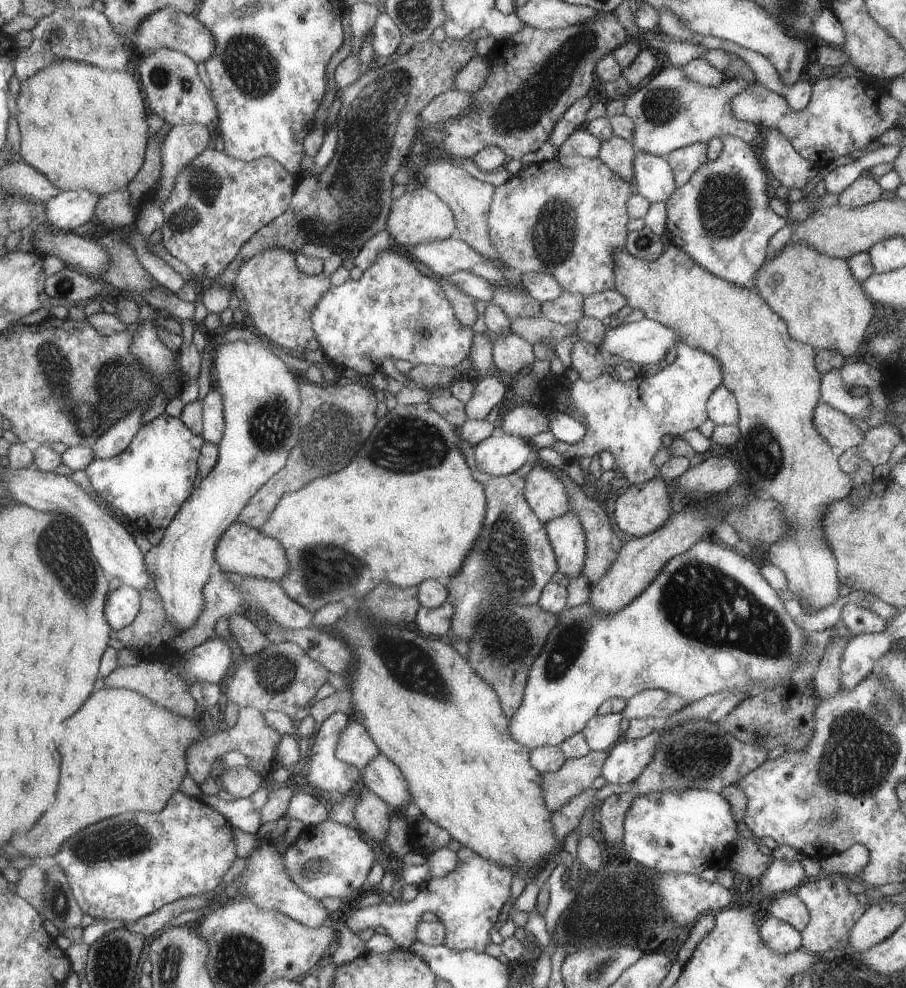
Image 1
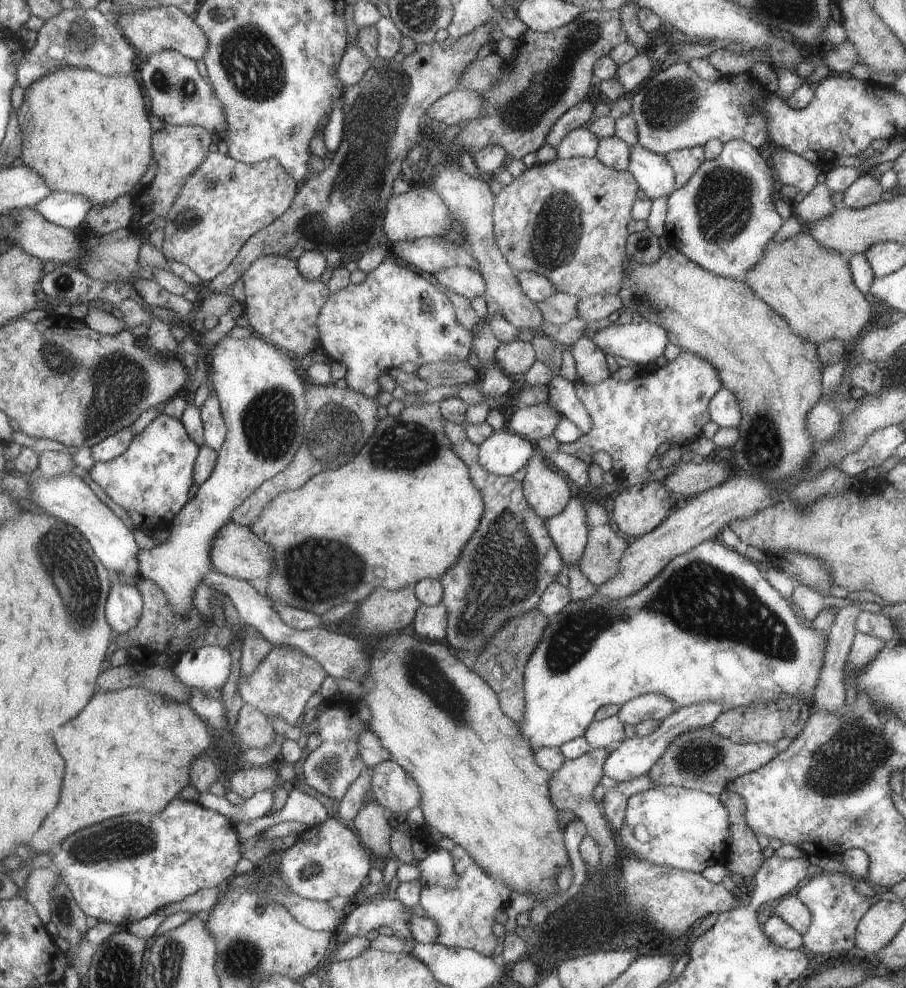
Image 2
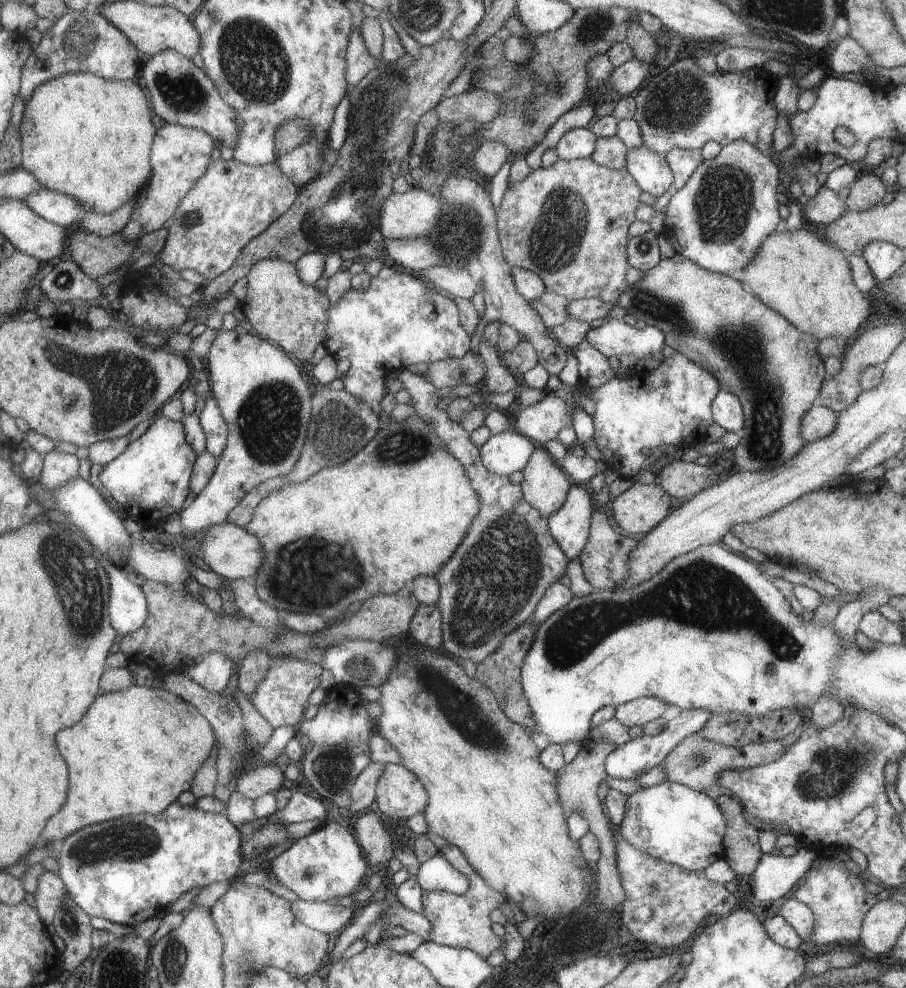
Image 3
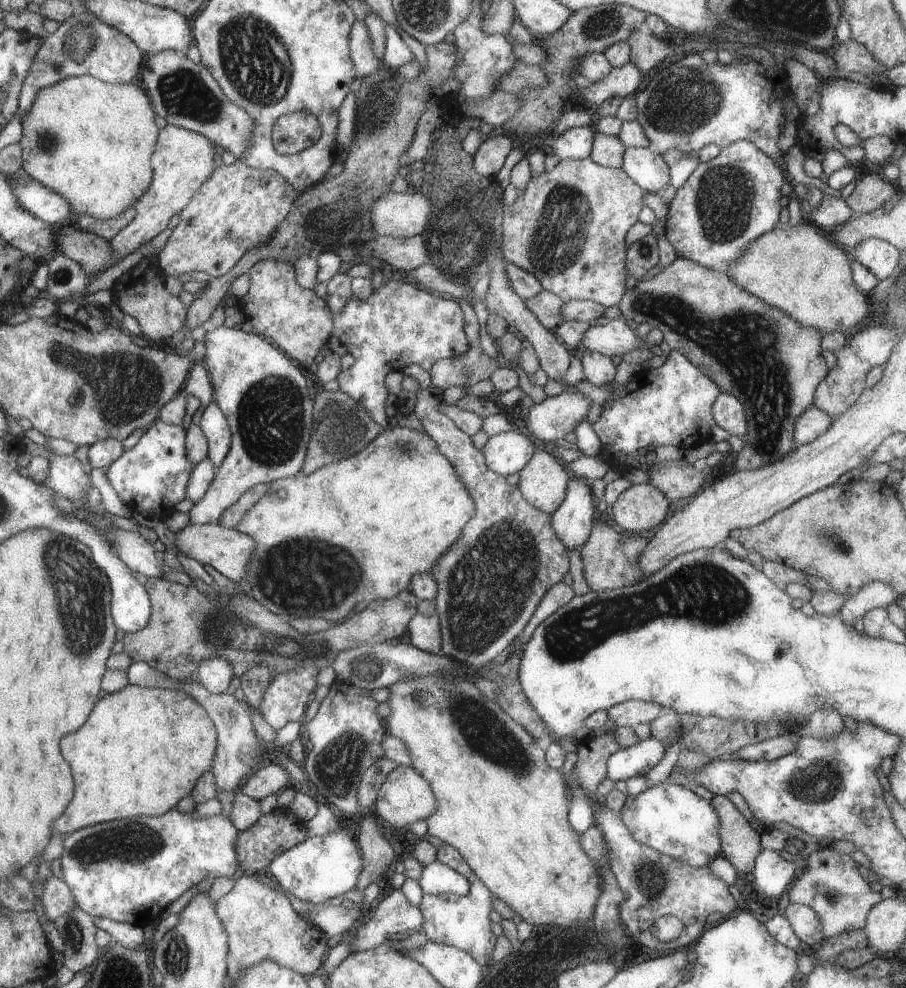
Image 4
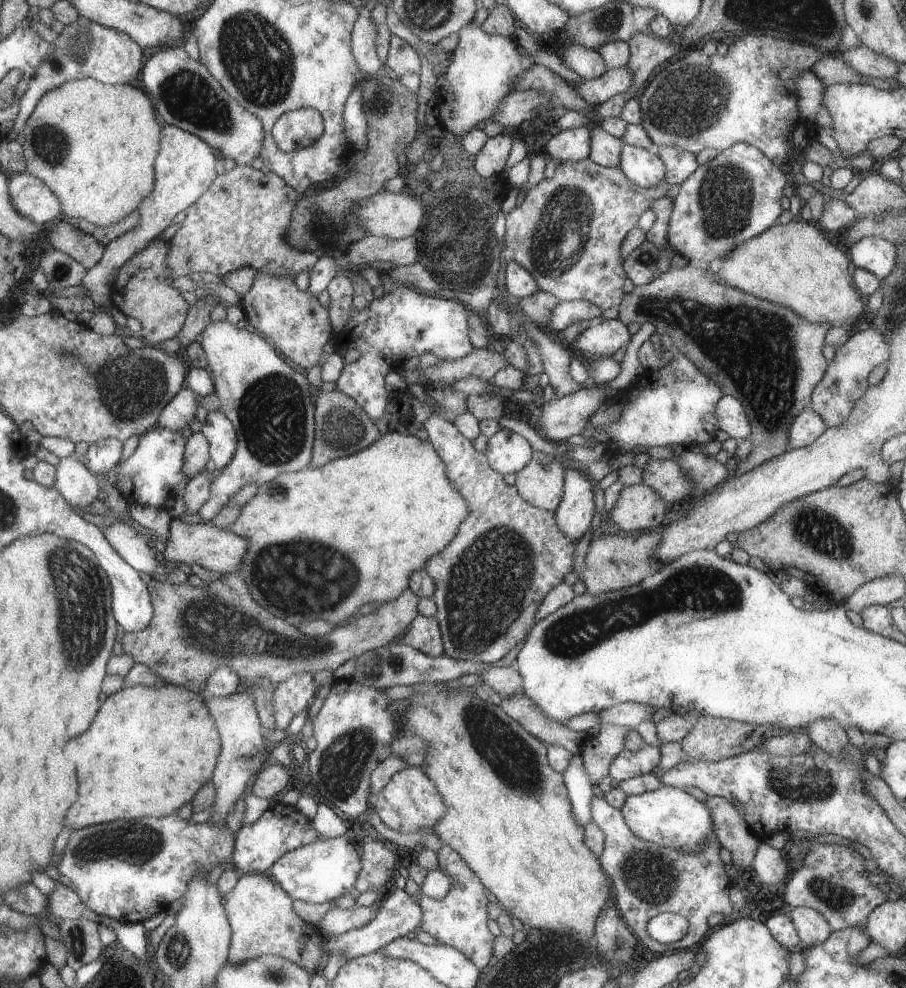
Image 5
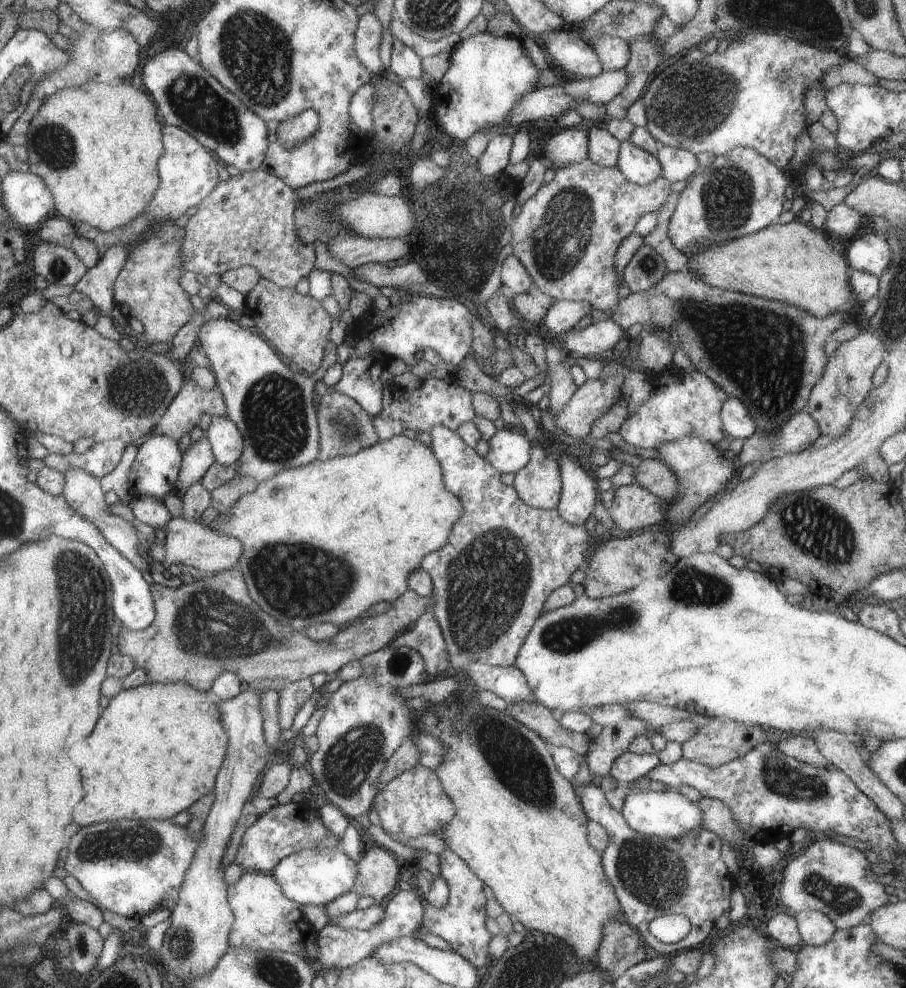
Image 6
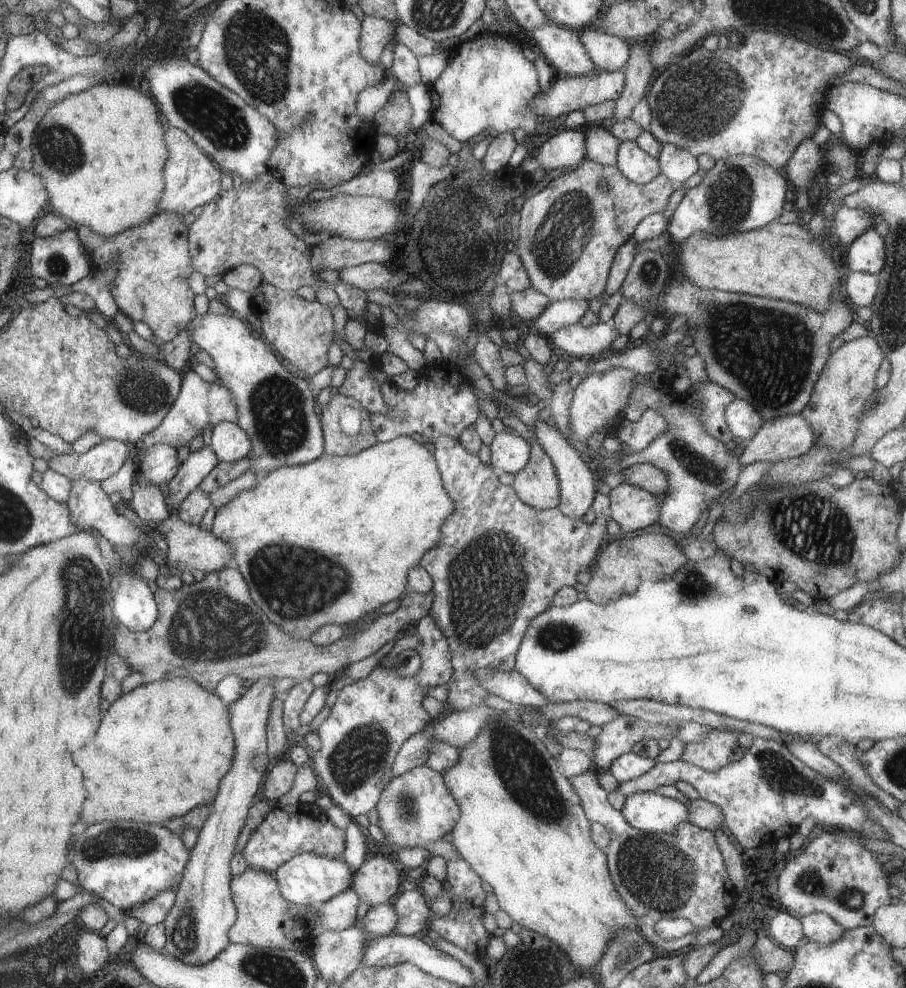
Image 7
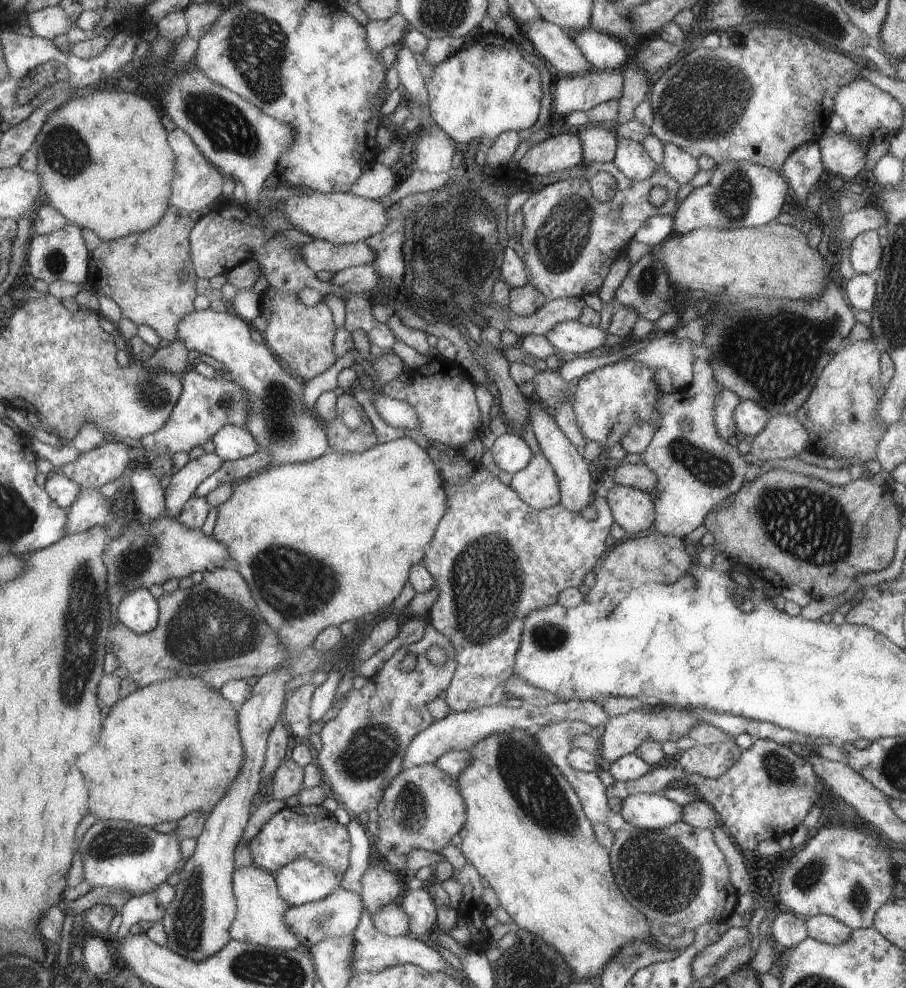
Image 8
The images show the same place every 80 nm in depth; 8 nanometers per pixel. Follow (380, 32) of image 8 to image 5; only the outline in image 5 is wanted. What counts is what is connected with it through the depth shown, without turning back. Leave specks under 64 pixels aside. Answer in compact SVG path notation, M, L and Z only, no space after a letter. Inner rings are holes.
M364 13L357 20L352 32L352 49L357 63L368 77L376 75L382 68L383 62L376 48L377 28L373 18Z

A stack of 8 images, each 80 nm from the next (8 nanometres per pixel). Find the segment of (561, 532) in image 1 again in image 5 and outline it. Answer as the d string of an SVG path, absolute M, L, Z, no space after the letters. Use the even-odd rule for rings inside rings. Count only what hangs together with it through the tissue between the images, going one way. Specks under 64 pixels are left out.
M573 463L566 467L565 495L555 512L557 524L576 542L591 530L590 520L596 512L594 508L592 484L578 470L574 470Z

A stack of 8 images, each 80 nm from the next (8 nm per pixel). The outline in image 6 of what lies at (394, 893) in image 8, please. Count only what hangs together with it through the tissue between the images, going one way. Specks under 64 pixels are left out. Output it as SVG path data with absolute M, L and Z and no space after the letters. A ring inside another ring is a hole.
M378 844L365 851L358 864L360 872L354 887L358 896L370 897L380 903L398 886L401 863L390 851L378 847Z

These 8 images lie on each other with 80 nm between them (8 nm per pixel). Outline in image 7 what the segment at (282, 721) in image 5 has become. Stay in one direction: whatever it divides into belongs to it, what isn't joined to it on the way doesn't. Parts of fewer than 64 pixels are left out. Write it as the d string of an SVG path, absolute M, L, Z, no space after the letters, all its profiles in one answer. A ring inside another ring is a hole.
M308 678L296 683L290 691L282 695L283 723L286 728L295 731L299 726L302 726L301 712L305 710L305 704L313 692L314 684Z

